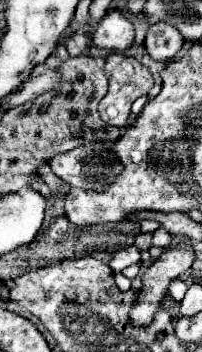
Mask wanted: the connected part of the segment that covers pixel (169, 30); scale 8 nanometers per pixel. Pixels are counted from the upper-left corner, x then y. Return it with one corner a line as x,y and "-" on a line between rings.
158,21
158,23
150,25
144,45
152,59
168,61
182,49
184,39
182,39
178,27
174,27
168,21

